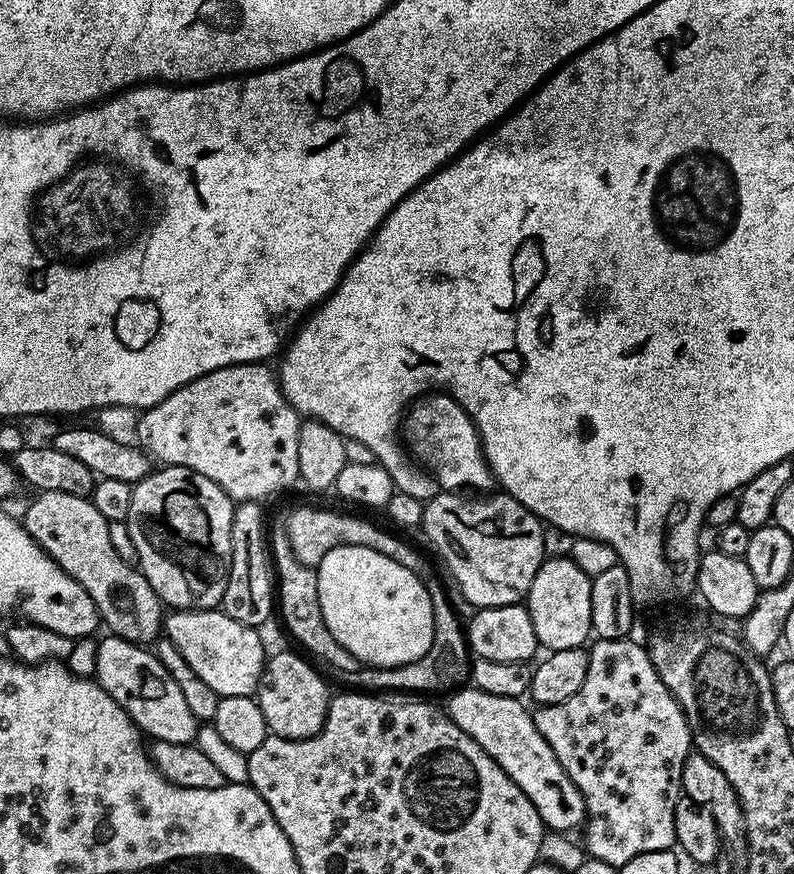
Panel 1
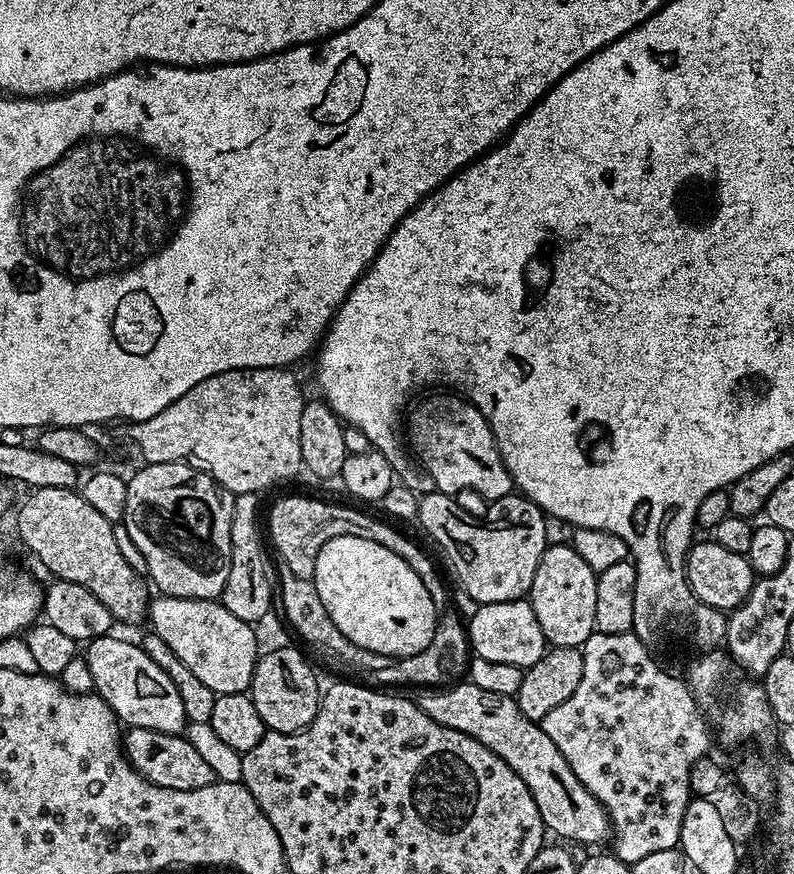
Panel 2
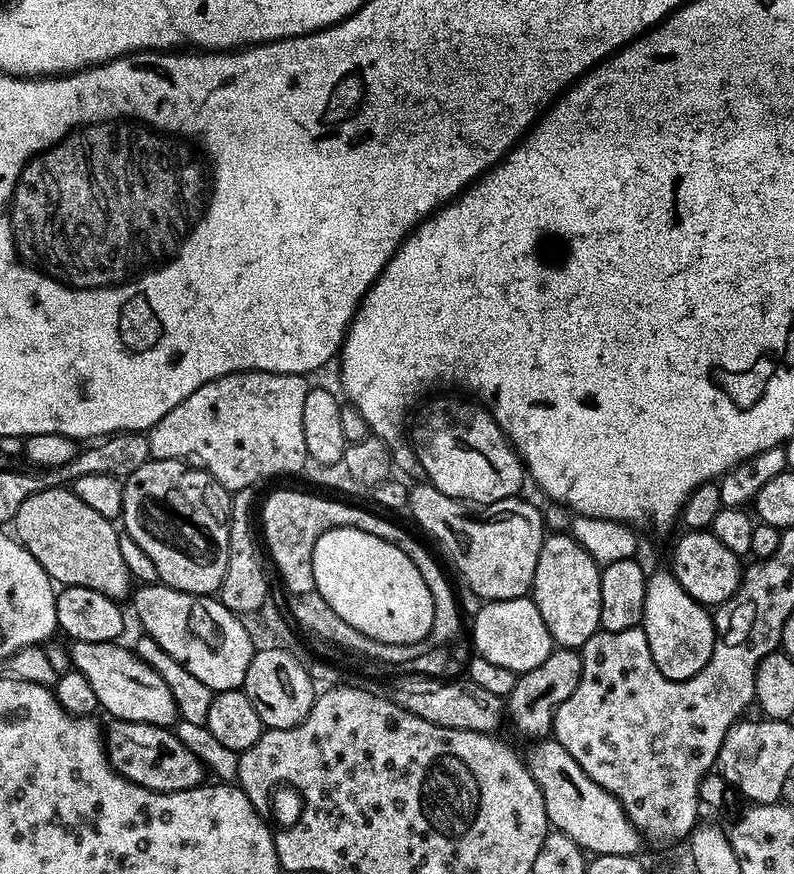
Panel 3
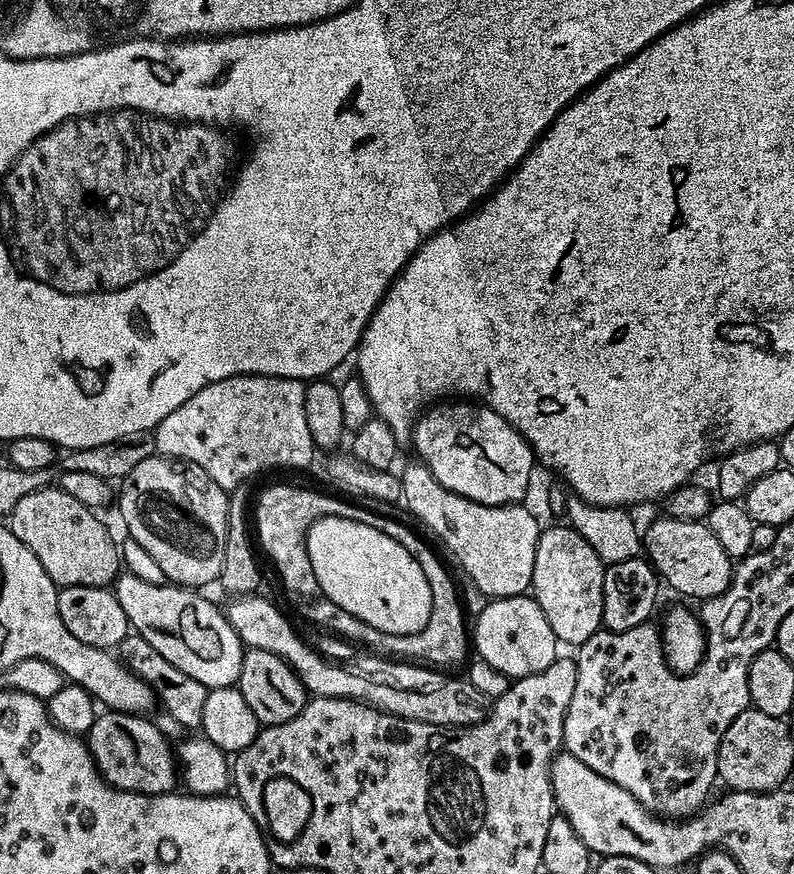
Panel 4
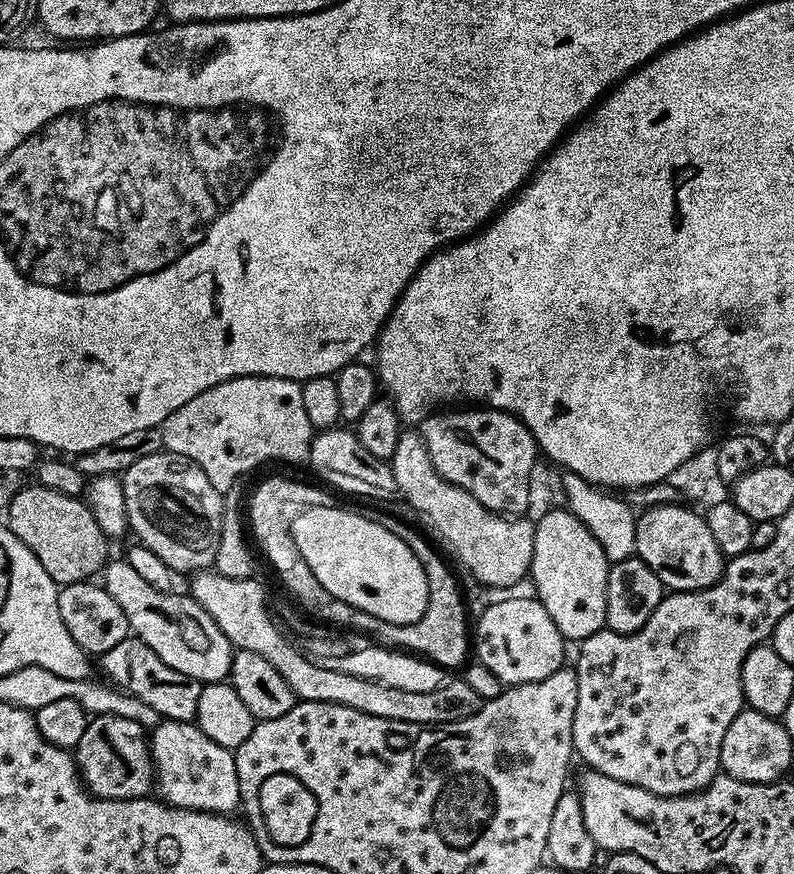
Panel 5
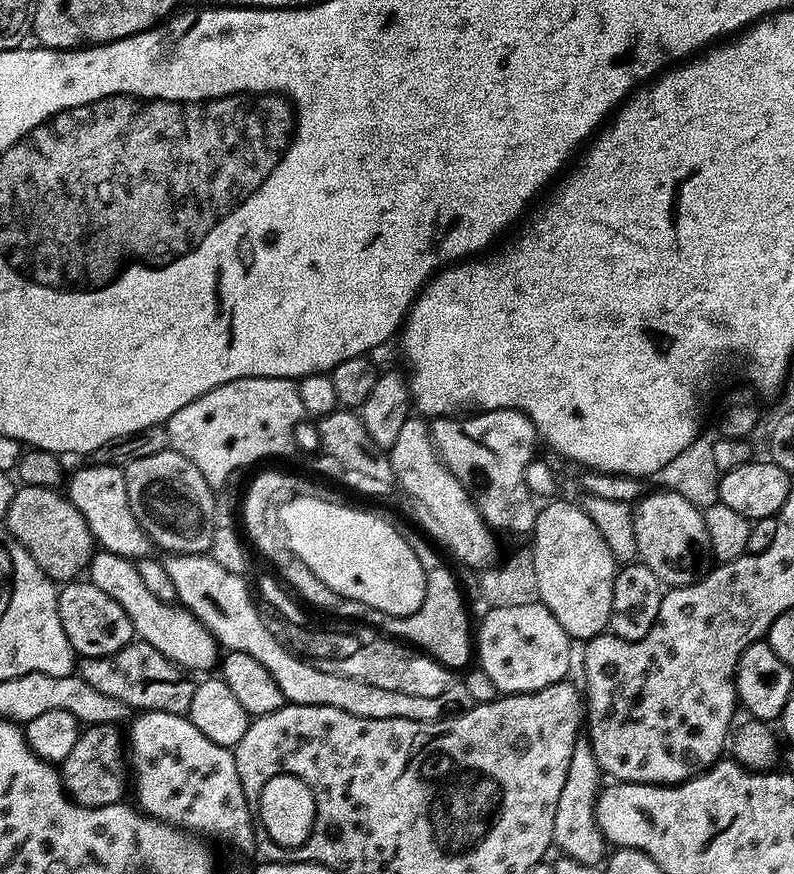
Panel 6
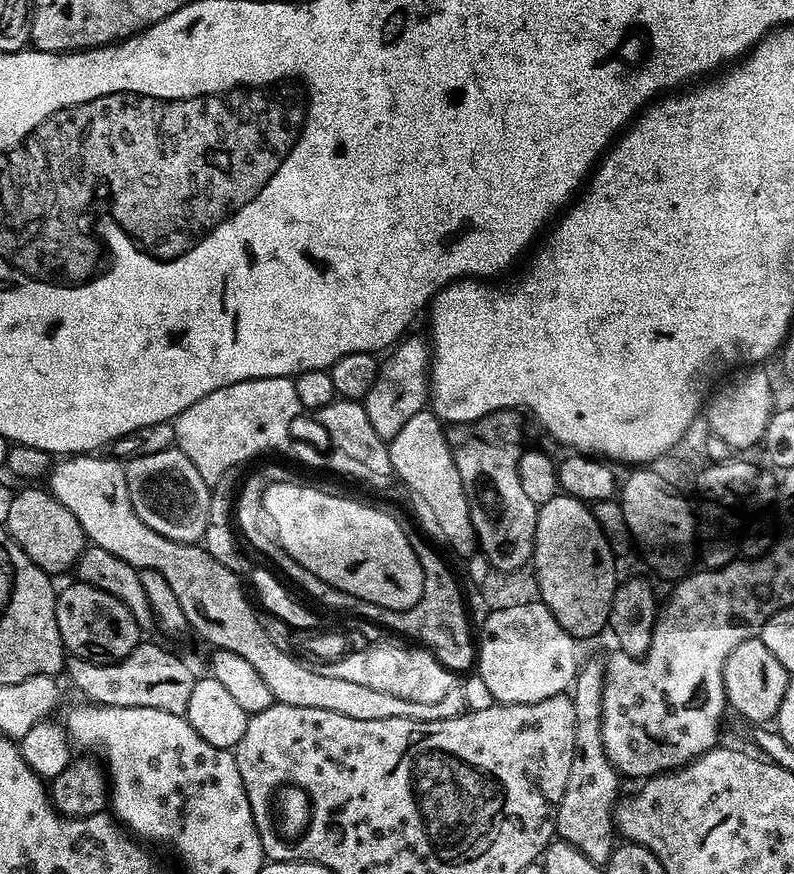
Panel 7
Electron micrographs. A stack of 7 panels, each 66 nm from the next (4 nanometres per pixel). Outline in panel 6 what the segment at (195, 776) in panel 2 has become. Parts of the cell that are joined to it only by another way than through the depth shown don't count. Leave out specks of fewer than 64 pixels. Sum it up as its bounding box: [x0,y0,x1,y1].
[59,724,130,808]

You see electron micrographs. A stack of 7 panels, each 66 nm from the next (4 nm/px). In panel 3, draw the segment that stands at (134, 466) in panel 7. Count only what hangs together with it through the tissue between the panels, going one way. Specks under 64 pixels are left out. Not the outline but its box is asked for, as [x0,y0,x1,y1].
[123,459,233,594]

